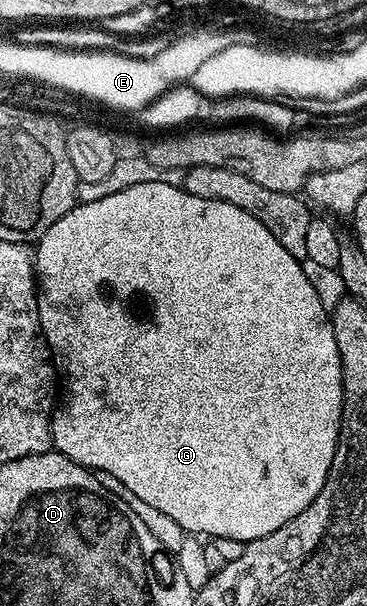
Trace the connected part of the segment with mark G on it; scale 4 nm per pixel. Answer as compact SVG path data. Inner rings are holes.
M162 182L135 184L131 188L123 188L123 192L111 192L111 196L103 196L103 200L80 203L74 206L71 212L67 212L67 216L55 220L55 224L51 224L51 228L47 228L45 235L36 243L35 277L39 287L37 292L39 324L49 345L49 351L53 353L53 365L57 368L59 382L63 387L63 393L60 395L59 405L54 409L53 423L51 424L53 449L58 454L67 456L75 464L86 466L91 471L100 472L102 475L109 474L110 479L119 480L127 489L135 492L135 496L139 496L139 500L143 500L143 504L151 504L155 508L159 508L159 512L167 512L167 516L171 516L171 520L175 520L175 524L182 526L190 535L209 534L210 539L230 538L244 543L254 542L257 538L275 532L275 528L283 528L283 524L287 524L292 518L299 516L299 512L303 512L309 507L311 500L315 500L315 496L319 496L319 492L327 480L331 460L335 456L337 437L341 431L341 409L345 403L339 348L335 344L335 332L333 331L330 311L323 308L322 302L319 301L319 295L315 293L315 288L311 288L311 280L307 280L301 262L295 256L291 256L291 252L287 252L287 248L283 248L283 244L279 244L279 240L275 240L275 236L271 236L271 232L267 232L267 228L263 228L263 224L259 224L259 220L255 220L255 216L243 212L243 208L235 208L235 204L227 204L219 200L203 200L199 196L191 196L180 186L172 186Z

